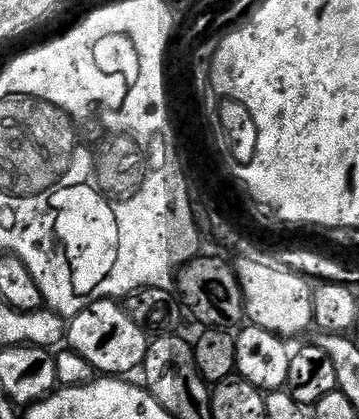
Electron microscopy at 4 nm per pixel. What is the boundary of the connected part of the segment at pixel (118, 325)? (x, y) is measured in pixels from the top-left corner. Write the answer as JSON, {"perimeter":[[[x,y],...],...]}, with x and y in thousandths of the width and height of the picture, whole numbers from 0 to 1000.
{"perimeter":[[[323,716],[251,726],[184,778],[184,816],[195,833],[256,871],[259,885],[290,897],[357,897],[365,883],[387,885],[398,876],[415,814],[412,790],[384,783]]]}

